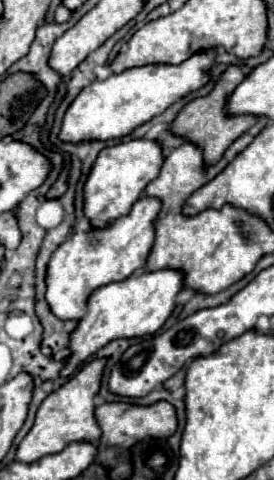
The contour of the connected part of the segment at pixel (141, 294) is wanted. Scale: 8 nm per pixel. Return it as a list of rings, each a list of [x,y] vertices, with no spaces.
[[[158,270],[158,272],[142,272],[138,276],[130,276],[120,282],[112,282],[100,286],[88,298],[88,314],[78,322],[76,330],[70,336],[70,358],[62,370],[62,376],[74,374],[82,362],[94,356],[102,346],[116,338],[136,338],[154,334],[162,328],[168,316],[176,308],[176,296],[184,288],[184,272],[182,270]]]

